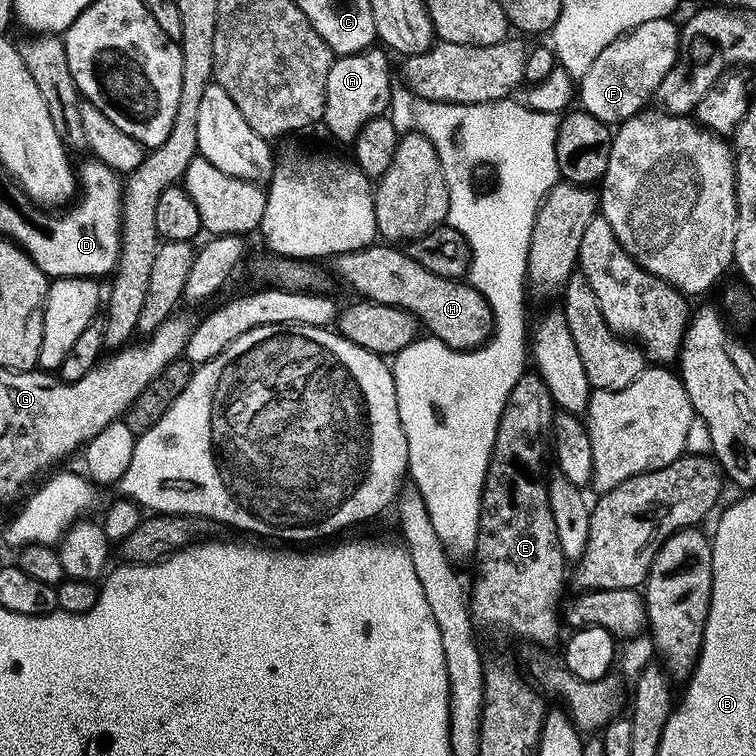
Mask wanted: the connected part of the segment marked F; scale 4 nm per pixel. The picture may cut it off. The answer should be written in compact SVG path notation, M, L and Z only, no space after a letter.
M660 17L654 21L644 21L634 29L610 42L598 58L594 59L585 76L578 80L578 104L581 109L600 119L609 126L619 126L625 120L637 115L649 99L655 97L657 88L674 66L680 53L680 29L677 21L669 17Z

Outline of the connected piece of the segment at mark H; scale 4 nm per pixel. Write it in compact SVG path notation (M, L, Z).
M375 242L357 252L342 253L334 260L336 272L357 292L357 297L403 308L446 346L465 350L480 348L493 330L491 308L483 294L463 279L442 278L426 270L407 251L399 252L396 248L399 247Z

